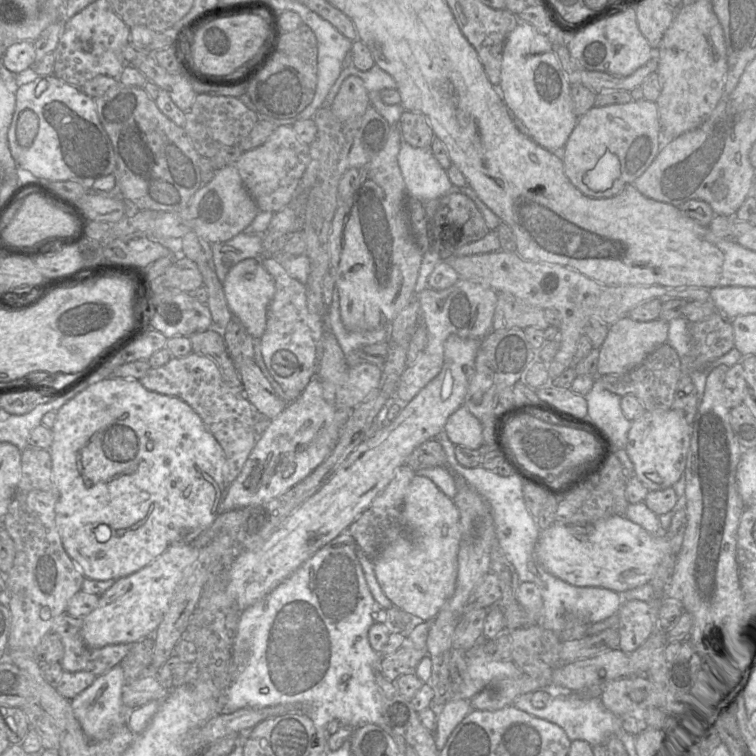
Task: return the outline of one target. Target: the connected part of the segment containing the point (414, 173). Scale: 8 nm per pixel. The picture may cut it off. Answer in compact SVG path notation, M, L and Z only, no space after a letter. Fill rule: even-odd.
M402 139L398 154L398 164L403 175L407 195L415 197L421 201L423 205L429 201L439 200L447 194L461 192L475 202L490 231L495 231L502 223L501 219L478 197L477 193L469 185L458 187L450 181L447 170L437 161L431 147L415 148Z

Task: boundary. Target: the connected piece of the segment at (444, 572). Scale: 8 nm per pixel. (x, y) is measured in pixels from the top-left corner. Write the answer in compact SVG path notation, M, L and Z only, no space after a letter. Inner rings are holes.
M416 473L405 495L402 521L391 527L385 545L372 559L377 581L392 605L418 621L432 621L456 587L460 513L430 479Z

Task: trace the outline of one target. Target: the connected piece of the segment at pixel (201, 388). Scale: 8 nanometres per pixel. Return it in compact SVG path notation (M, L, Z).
M194 352L182 358L172 357L164 366L151 368L139 381L149 391L183 400L200 416L225 453L225 483L227 487L232 484L256 445L256 411L242 389L229 386L213 360Z

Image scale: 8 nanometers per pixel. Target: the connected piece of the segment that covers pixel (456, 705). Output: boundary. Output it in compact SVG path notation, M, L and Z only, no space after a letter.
M453 699L438 709L438 726L434 733L436 748L441 751L458 724L472 711L468 700Z

